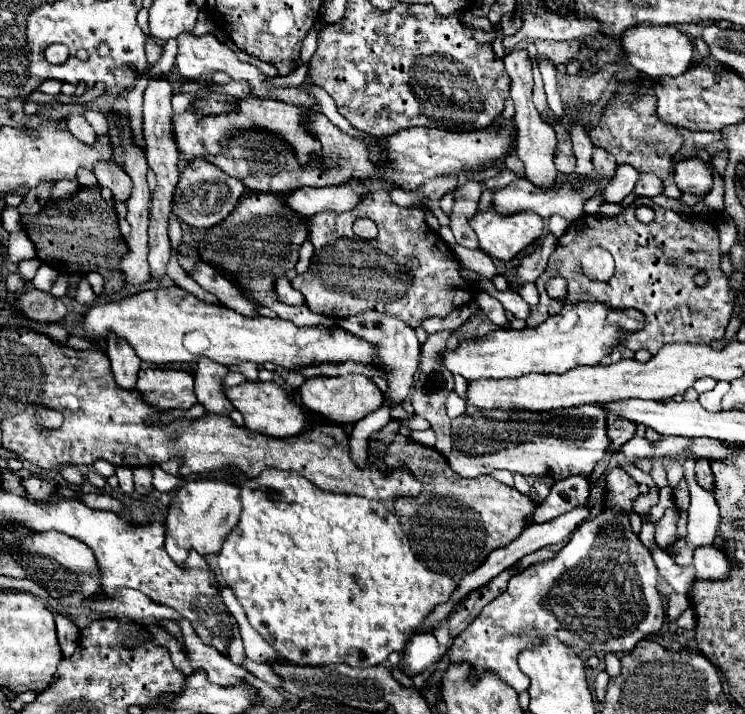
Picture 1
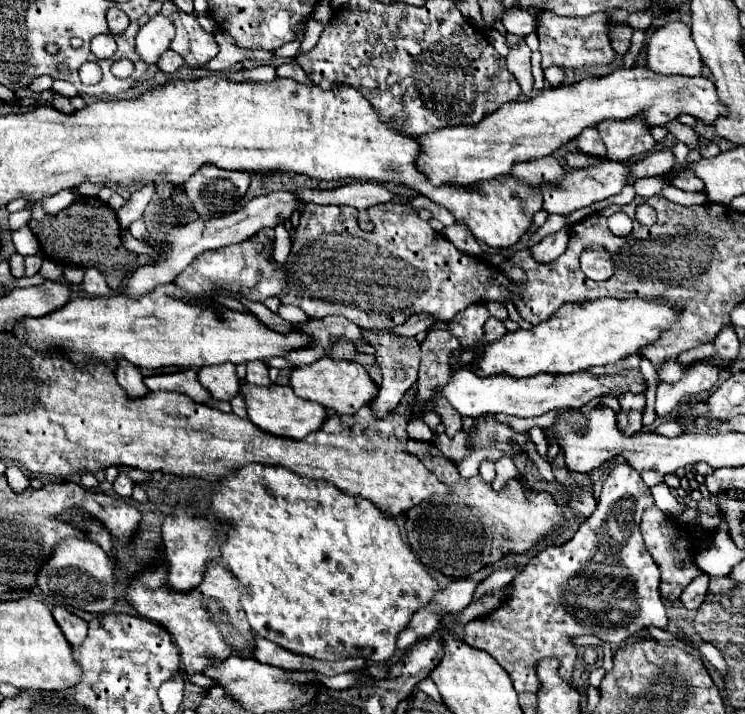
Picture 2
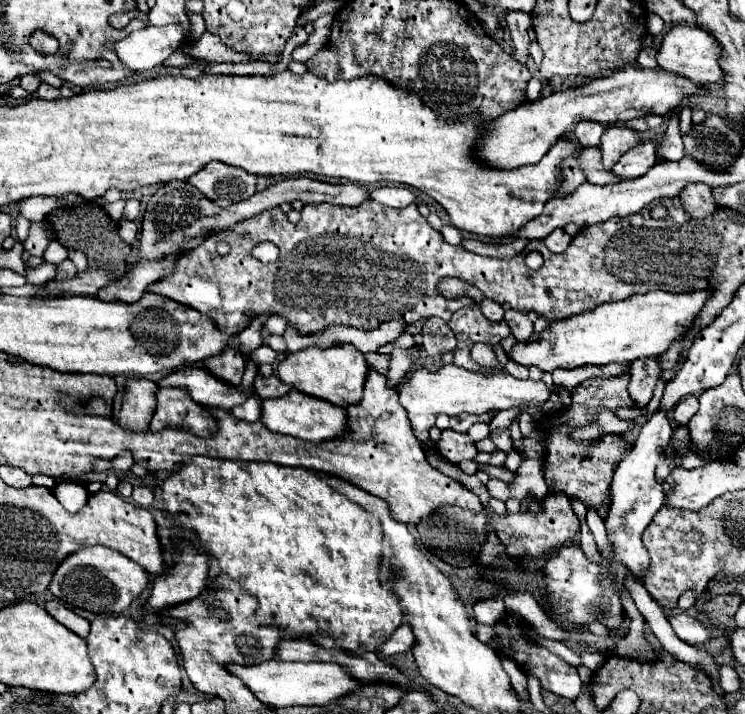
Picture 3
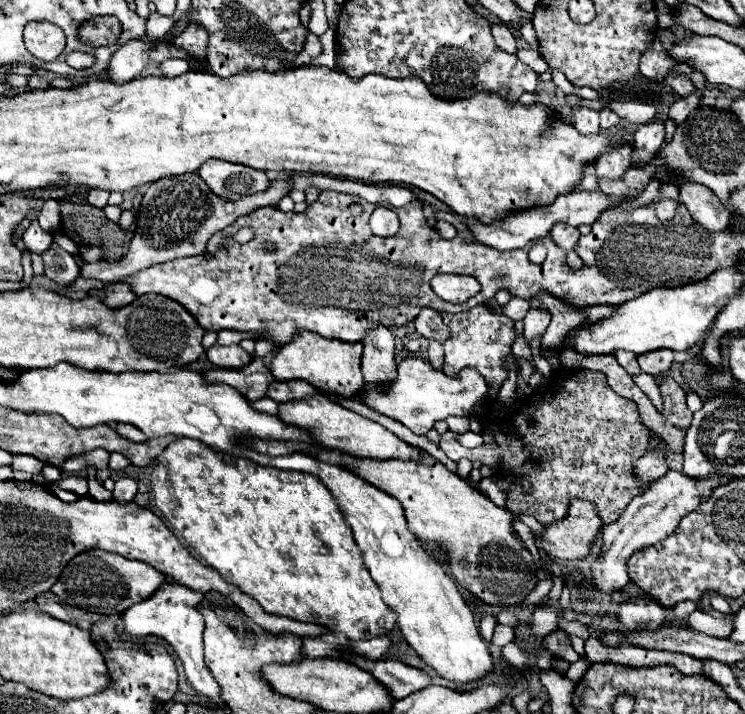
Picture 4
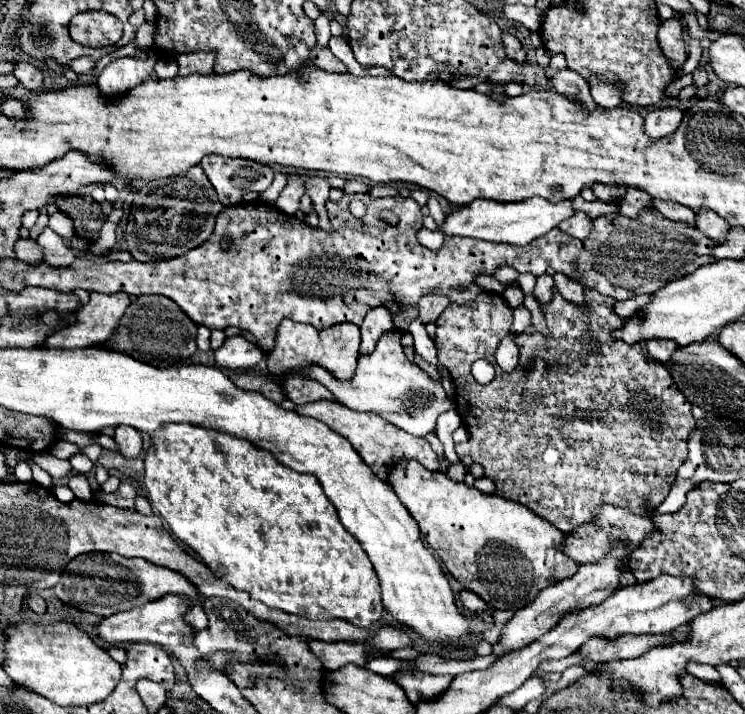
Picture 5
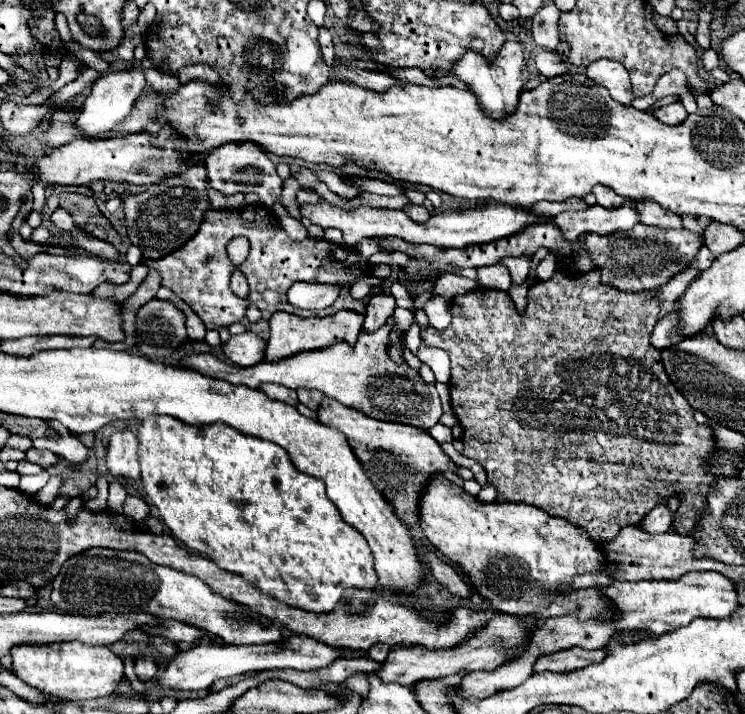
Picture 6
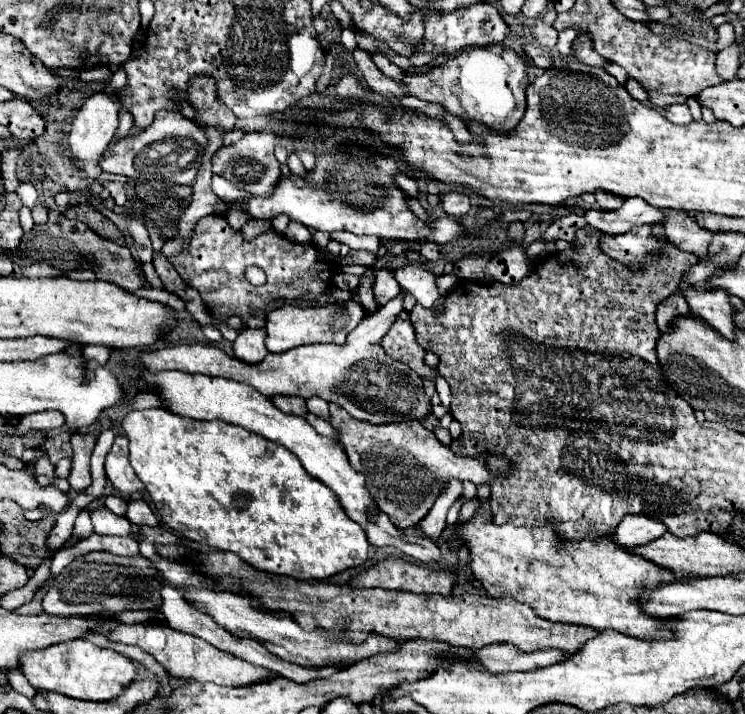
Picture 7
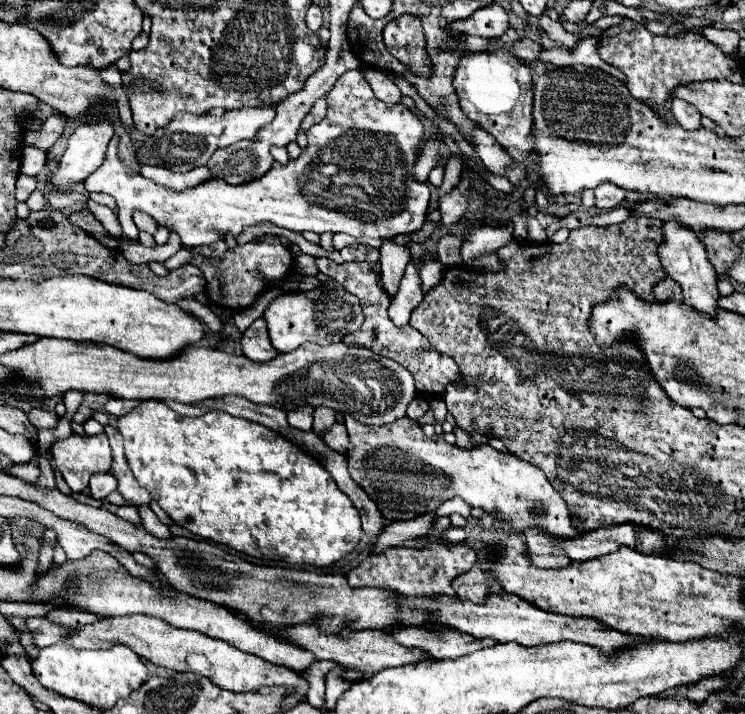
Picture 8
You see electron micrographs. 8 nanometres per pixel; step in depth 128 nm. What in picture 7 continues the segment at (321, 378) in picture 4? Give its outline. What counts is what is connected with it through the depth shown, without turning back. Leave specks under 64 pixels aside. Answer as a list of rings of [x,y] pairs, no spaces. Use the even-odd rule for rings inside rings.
[[[356,300],[336,302],[328,306],[316,306],[316,308],[300,308],[296,304],[284,304],[282,308],[274,310],[266,318],[266,346],[270,352],[286,352],[296,346],[314,344],[314,342],[336,342],[342,344],[352,332],[360,320],[364,318],[364,308]]]

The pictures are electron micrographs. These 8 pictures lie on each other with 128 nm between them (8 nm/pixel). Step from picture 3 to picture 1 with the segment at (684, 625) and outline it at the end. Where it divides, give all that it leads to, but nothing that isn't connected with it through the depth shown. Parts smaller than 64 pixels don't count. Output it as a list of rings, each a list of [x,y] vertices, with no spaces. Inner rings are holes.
[[[614,468],[606,474],[606,500],[604,508],[590,520],[582,522],[572,534],[570,542],[552,558],[528,566],[524,572],[510,578],[508,588],[496,600],[492,600],[480,616],[456,636],[448,658],[452,662],[470,662],[476,670],[496,670],[500,678],[520,694],[530,686],[528,676],[518,666],[518,654],[524,648],[538,648],[542,636],[556,636],[574,654],[584,650],[592,652],[630,652],[638,640],[654,634],[662,628],[664,610],[656,590],[658,568],[652,560],[652,552],[640,542],[630,528],[632,504],[640,496],[638,482],[630,478],[622,468]]]

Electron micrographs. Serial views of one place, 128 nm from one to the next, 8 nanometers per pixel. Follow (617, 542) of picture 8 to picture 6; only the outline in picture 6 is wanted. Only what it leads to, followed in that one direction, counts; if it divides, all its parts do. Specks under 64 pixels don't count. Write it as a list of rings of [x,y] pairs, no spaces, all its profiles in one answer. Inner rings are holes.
[[[670,498],[670,502],[668,502],[666,506],[664,506],[664,504],[658,504],[652,512],[648,512],[648,514],[642,518],[642,522],[638,524],[638,528],[644,530],[644,532],[648,532],[648,534],[668,532],[676,508],[678,508],[678,500],[676,500],[676,498]]]

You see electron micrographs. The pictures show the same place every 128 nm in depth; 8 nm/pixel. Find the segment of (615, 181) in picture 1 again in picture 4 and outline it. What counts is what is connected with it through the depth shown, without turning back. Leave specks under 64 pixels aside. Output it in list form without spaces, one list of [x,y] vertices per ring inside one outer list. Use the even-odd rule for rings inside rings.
[[[694,90],[690,96],[680,98],[680,100],[676,100],[676,102],[670,106],[670,118],[672,118],[676,124],[682,124],[682,122],[688,118],[690,110],[694,110],[698,104],[700,104],[700,94],[698,94],[698,90]]]

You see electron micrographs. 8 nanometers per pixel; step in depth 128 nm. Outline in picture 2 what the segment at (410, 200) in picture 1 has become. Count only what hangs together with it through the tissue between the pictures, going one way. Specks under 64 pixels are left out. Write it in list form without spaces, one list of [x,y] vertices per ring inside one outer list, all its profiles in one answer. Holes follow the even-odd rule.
[[[354,182],[334,190],[316,190],[316,188],[298,188],[292,192],[300,202],[314,202],[314,204],[336,204],[336,206],[354,206],[360,212],[374,204],[390,202],[392,192],[386,190],[382,184],[374,182]]]

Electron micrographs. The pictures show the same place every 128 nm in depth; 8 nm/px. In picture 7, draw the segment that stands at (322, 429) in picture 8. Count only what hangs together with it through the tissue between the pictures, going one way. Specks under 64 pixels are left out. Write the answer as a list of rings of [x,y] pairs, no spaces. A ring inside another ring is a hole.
[[[312,398],[306,402],[308,404],[308,410],[314,414],[314,416],[320,416],[324,420],[330,418],[330,410],[328,410],[328,402],[326,400],[320,400],[320,398]]]

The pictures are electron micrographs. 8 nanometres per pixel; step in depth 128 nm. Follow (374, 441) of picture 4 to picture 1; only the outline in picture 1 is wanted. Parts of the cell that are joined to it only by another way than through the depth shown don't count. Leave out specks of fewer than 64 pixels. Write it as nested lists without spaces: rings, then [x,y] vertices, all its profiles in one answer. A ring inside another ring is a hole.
[[[244,382],[228,388],[226,396],[232,400],[234,408],[242,412],[244,424],[252,432],[274,438],[290,438],[290,436],[298,436],[310,426],[310,420],[304,414],[304,410],[276,382]]]

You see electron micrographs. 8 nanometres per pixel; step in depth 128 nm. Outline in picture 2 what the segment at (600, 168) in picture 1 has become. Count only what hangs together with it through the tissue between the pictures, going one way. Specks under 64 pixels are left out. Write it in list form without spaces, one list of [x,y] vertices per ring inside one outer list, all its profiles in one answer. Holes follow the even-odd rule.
[[[584,128],[584,132],[580,132],[580,136],[576,140],[578,140],[578,150],[582,150],[586,154],[606,156],[604,142],[600,140],[600,134],[596,128]]]

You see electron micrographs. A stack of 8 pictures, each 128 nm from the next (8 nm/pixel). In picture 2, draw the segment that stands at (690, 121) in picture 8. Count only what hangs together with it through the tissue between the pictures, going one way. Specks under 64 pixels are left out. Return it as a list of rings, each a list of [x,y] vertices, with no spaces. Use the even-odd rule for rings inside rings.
[[[604,160],[600,166],[596,168],[584,168],[584,170],[572,170],[562,182],[560,186],[552,186],[552,184],[544,184],[542,186],[542,196],[544,196],[544,210],[548,210],[550,214],[570,214],[578,208],[590,206],[592,202],[598,200],[606,200],[614,194],[620,194],[620,190],[628,184],[630,178],[630,166],[622,164],[622,162],[610,162]]]

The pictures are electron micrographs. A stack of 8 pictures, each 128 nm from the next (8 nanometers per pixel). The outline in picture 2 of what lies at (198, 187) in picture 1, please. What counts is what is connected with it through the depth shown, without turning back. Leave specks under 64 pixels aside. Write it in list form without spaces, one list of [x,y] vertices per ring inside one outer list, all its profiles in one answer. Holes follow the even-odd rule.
[[[204,164],[198,172],[194,172],[184,190],[190,198],[192,208],[202,216],[222,216],[232,212],[238,200],[246,194],[250,186],[248,172],[224,170],[214,164]]]

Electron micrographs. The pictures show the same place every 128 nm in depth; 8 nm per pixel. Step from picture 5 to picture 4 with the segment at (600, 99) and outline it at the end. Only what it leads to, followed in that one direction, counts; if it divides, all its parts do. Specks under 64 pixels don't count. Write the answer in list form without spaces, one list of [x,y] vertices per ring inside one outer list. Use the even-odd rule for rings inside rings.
[[[638,99],[630,102],[616,102],[612,100],[610,104],[610,110],[614,110],[620,118],[628,120],[630,124],[646,124],[646,122],[652,121],[656,117],[656,109],[652,102],[642,102]]]

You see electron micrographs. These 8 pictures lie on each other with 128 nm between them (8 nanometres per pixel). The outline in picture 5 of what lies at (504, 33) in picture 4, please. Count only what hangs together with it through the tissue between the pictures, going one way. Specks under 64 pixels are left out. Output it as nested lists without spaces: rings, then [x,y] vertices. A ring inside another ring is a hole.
[[[502,34],[502,44],[504,44],[504,50],[506,50],[506,56],[516,62],[516,64],[524,64],[526,60],[526,50],[522,48],[520,40],[512,34]]]

